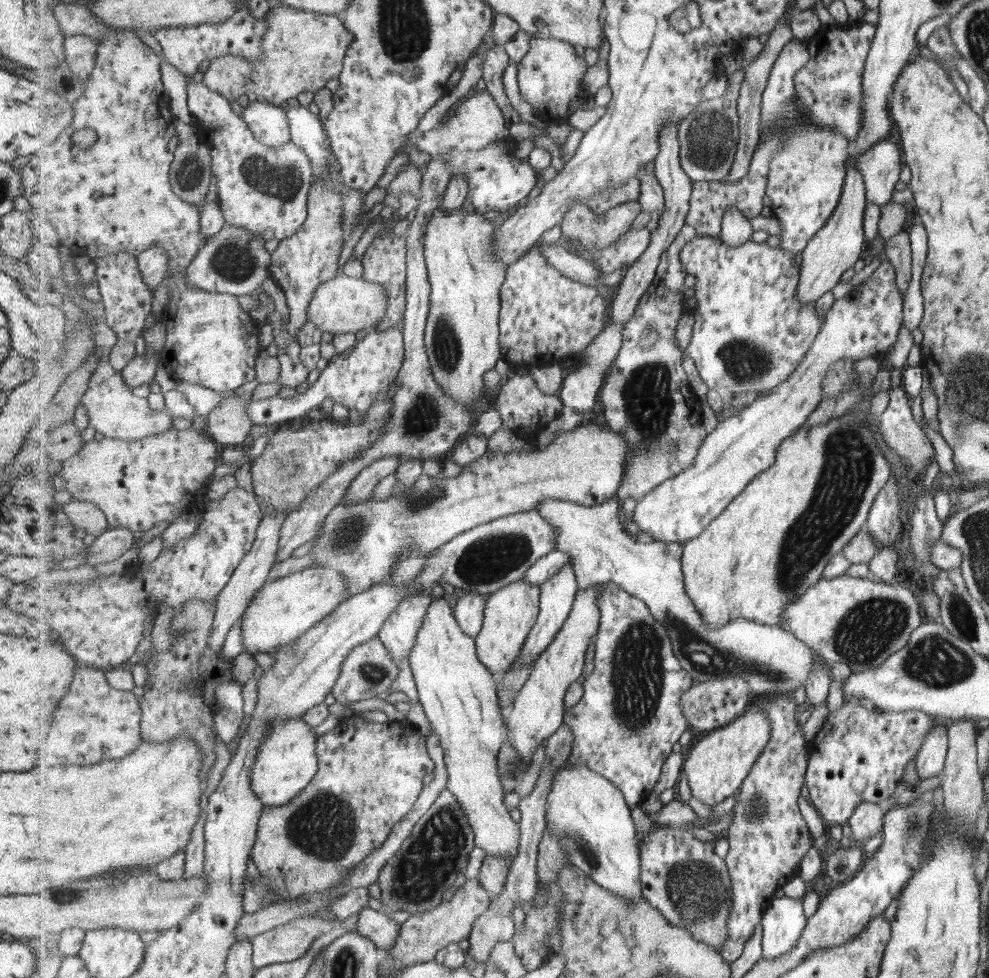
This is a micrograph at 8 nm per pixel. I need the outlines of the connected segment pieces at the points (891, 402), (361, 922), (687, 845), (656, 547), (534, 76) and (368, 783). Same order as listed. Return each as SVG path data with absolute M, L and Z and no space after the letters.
M901 385L893 387L888 397L887 406L875 424L893 454L904 458L906 466L911 466L917 474L920 472L916 478L921 478L925 472L923 468L927 467L933 456L931 444L913 422L904 388Z
M366 906L359 912L357 931L376 942L382 953L394 948L401 927L402 924L395 922L388 911Z
M657 825L644 839L641 839L641 834L639 834L639 841L641 843L641 882L643 897L645 897L654 907L657 907L657 910L660 910L671 924L690 930L697 941L709 943L719 952L722 952L722 946L725 944L726 938L728 937L728 920L730 919L730 914L733 908L732 878L727 863L725 863L725 859L716 854L715 843L697 840L695 834L692 832L692 827L682 830L680 827L662 827L661 825Z
M615 495L610 501L600 505L585 506L581 503L566 501L565 499L554 499L547 497L539 506L538 512L543 519L547 519L556 528L556 548L572 556L575 572L581 589L589 588L605 582L615 582L629 594L636 595L644 600L655 618L667 628L672 638L672 645L680 659L680 663L688 670L695 680L708 682L718 678L729 678L730 676L742 676L749 683L751 690L756 694L780 694L797 692L801 686L805 687L816 669L816 654L814 650L789 630L781 625L766 625L755 622L753 619L738 618L729 621L725 626L710 629L704 621L704 616L696 607L693 599L686 591L684 575L684 545L653 540L651 543L640 543L636 535L629 534L622 522L623 511L621 498Z
M533 38L529 52L518 64L521 94L533 105L536 114L547 123L565 119L586 101L581 80L587 74L588 60L577 56L573 43L556 38Z
M348 715L331 731L317 740L320 770L316 778L291 802L283 806L267 806L258 822L258 835L252 861L263 879L269 879L282 898L330 891L358 864L381 849L394 826L412 812L425 786L425 776L434 770L428 742L419 730L404 722L376 723Z

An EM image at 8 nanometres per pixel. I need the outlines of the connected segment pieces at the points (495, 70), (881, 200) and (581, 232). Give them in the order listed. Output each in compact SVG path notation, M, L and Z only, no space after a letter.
M495 44L483 57L483 77L487 90L496 98L497 104L504 110L505 118L512 122L522 122L521 114L511 104L506 93L504 74L510 65L510 56L504 45Z
M883 140L856 158L856 167L864 176L868 204L887 204L891 199L893 184L901 170L899 150L895 144Z
M639 200L620 204L609 209L604 215L598 215L589 205L577 202L564 216L561 224L562 235L566 239L577 241L588 252L593 251L593 249L597 249L597 251L599 249L607 249L607 247L615 245L621 239L621 236L630 230L641 211L642 206Z

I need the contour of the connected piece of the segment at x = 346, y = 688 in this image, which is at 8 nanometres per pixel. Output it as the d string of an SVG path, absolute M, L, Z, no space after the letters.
M377 636L371 642L367 642L363 646L359 645L347 655L340 677L334 686L333 695L337 702L348 708L351 702L369 700L385 691L390 692L394 689L397 678L399 678L399 662L394 659L389 649Z

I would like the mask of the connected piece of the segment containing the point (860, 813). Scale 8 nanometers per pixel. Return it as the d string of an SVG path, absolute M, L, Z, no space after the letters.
M861 803L848 820L853 837L865 842L879 834L882 829L884 805L880 803Z

